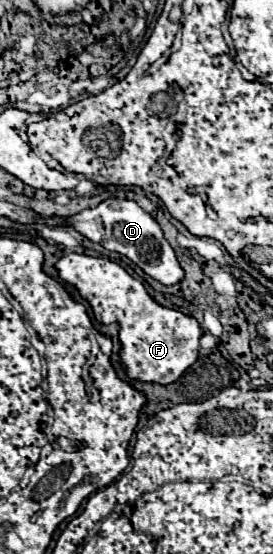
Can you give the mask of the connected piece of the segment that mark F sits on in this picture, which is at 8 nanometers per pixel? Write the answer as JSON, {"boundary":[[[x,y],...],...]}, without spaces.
{"boundary":[[[67,253],[55,263],[55,269],[67,285],[75,287],[77,293],[89,301],[99,323],[119,325],[119,361],[129,379],[169,385],[197,361],[199,339],[203,335],[197,319],[155,303],[147,295],[143,283],[133,279],[117,263],[109,261],[107,257]]]}

